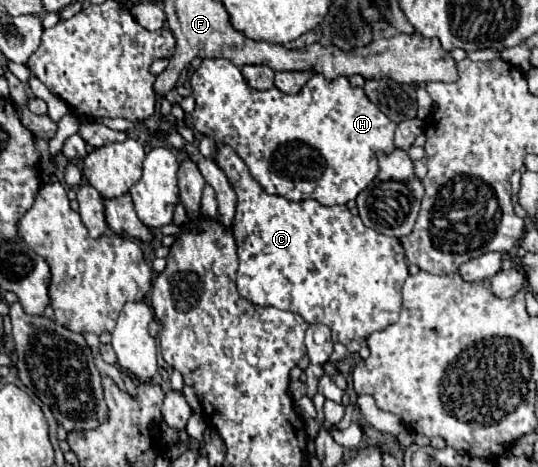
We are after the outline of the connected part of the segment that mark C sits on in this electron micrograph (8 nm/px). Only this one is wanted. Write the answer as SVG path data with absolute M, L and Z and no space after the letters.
M227 145L219 147L219 157L217 157L217 165L225 171L225 175L229 177L235 193L237 193L237 213L235 213L235 221L233 221L233 233L237 239L237 255L239 255L239 269L237 269L237 287L241 297L245 297L247 301L261 305L261 307L275 307L275 309L285 309L291 313L299 313L307 323L323 323L331 329L333 341L339 343L349 343L349 341L361 341L367 339L371 333L375 331L383 331L385 327L389 327L391 323L395 323L399 319L399 311L401 311L401 287L405 283L405 279L409 277L407 271L407 263L405 263L405 253L403 253L403 245L397 237L389 237L383 233L377 233L375 229L369 229L361 223L359 217L351 215L349 209L345 205L319 205L317 201L309 199L309 201L287 201L285 197L279 195L267 195L261 185L257 185L257 181L253 181L247 165L241 161L241 157L237 157L237 153L233 149L229 149Z

